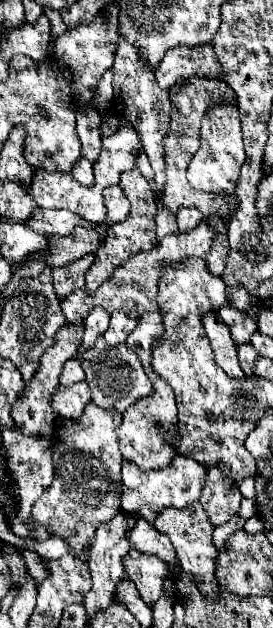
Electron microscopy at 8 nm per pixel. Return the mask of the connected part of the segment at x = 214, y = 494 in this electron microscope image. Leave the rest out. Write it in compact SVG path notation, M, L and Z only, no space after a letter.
M209 468L207 484L199 502L205 508L211 524L223 526L239 512L241 492L237 490L237 484L233 480L221 474L219 468Z

